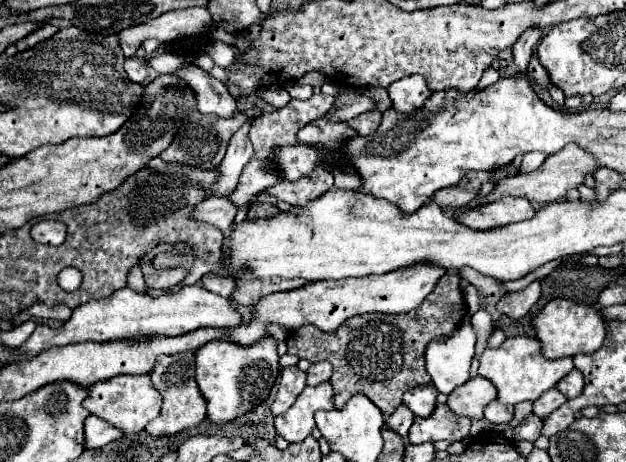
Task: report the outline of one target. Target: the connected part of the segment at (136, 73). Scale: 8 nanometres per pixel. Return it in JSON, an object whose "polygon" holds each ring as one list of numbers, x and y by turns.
{"polygon":[[130,57,130,59,126,59,124,69,126,69,128,77,130,77,134,83,144,83,144,79,146,79,146,75,148,75,148,71,146,71,146,63,140,61,138,57]]}

